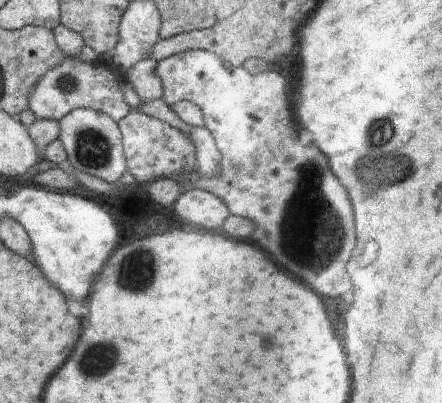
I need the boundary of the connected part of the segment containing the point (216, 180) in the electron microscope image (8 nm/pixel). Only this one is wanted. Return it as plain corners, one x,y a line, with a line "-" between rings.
187,50
172,55
158,62
156,72
162,81
165,103
173,104
191,98
191,103
203,110
204,127
213,136
220,153
217,175
201,177
197,188
219,197
232,215
249,218
256,225
253,240
303,284
319,290
321,296
341,296
345,288
351,286
345,268
355,248
353,208
346,189
339,182
340,178
329,168
331,158
311,142
309,134
299,132
287,102
289,84
281,72
269,70
251,74
242,66
226,65
221,56
205,50

